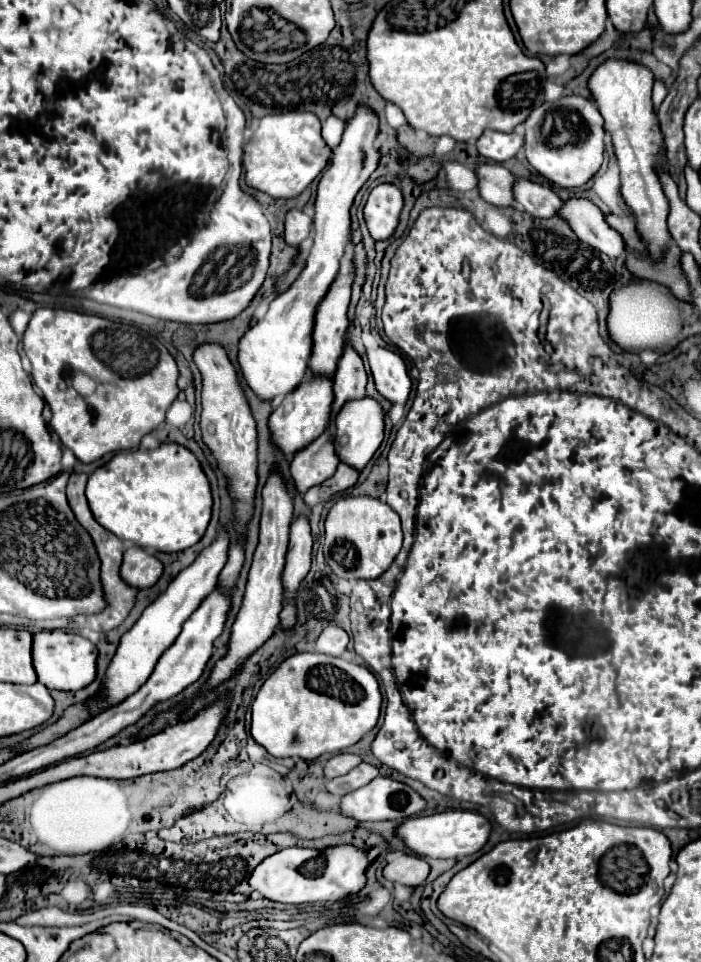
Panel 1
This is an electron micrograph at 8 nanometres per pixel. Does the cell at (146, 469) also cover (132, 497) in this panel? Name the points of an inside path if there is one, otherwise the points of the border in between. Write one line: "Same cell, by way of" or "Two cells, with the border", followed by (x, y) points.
Same cell, by way of (149, 483)

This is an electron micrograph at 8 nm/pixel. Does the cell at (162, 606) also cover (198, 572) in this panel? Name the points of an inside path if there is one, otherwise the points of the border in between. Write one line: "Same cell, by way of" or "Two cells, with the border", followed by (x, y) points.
Same cell, by way of (181, 590)

